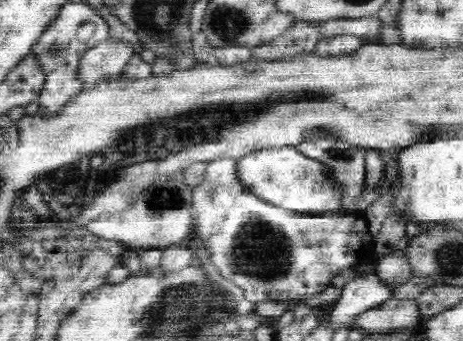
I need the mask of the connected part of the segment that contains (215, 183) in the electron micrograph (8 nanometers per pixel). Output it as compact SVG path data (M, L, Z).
M236 159L207 163L203 182L192 188L194 236L199 236L211 266L221 278L243 289L245 298L257 302L291 302L317 298L333 287L333 278L343 269L361 263L365 252L373 249L375 237L365 216L353 210L322 213L294 213L277 208L242 191L236 182Z

